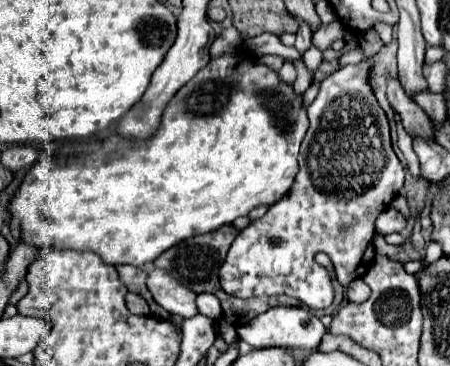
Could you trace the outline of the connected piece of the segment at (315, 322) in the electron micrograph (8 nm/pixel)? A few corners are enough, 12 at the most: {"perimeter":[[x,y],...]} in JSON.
{"perimeter":[[273,307],[237,329],[255,349],[312,350],[327,329],[303,307]]}

